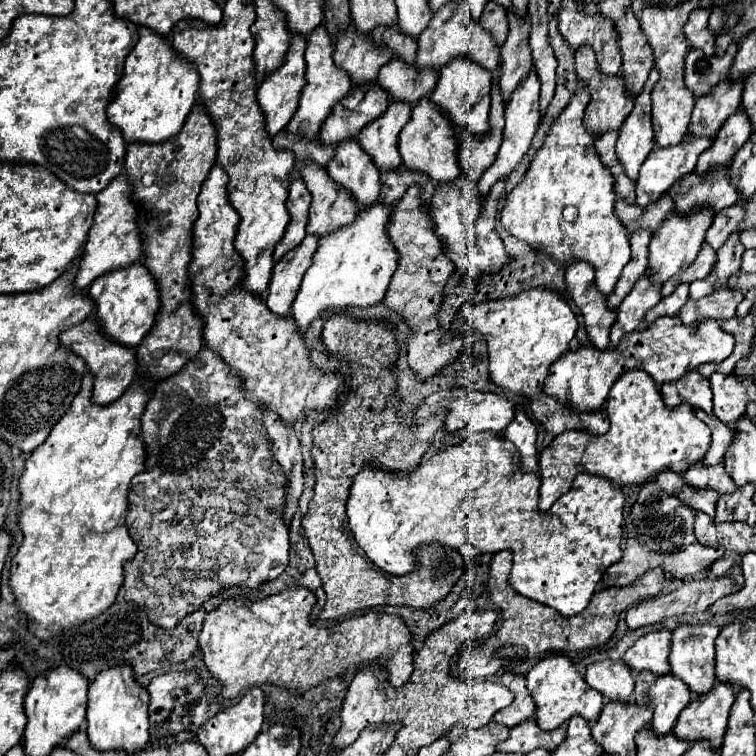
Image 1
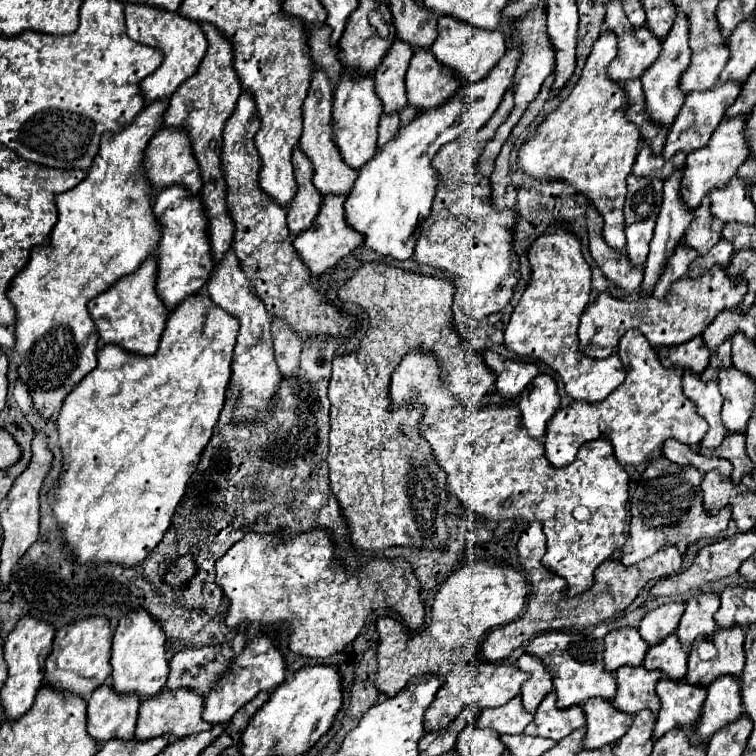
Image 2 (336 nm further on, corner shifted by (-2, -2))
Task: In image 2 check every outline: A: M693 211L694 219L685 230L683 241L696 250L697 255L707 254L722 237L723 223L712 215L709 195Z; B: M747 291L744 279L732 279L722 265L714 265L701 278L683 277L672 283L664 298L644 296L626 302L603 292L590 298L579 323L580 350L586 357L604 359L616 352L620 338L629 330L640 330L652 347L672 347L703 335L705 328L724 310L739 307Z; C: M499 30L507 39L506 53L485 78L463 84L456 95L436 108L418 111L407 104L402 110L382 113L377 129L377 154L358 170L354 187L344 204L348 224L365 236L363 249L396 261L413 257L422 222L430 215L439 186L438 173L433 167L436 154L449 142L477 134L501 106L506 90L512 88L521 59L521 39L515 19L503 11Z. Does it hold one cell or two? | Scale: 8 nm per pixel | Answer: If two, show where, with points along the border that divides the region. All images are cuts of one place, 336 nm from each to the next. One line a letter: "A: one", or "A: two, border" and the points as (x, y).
A: one
B: one
C: two, border (419, 112), (398, 130), (379, 148)

